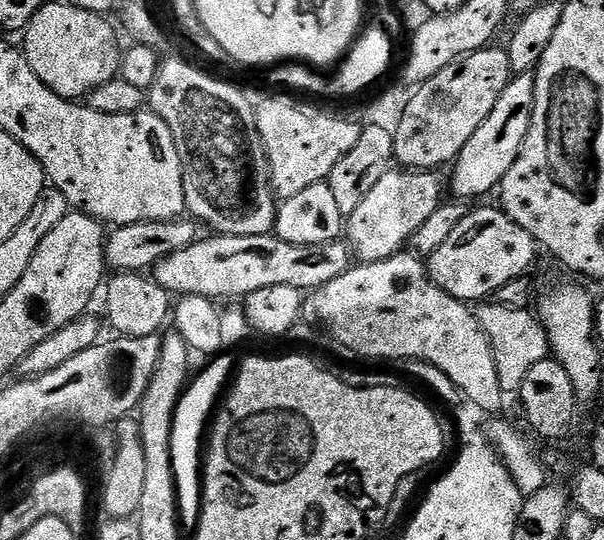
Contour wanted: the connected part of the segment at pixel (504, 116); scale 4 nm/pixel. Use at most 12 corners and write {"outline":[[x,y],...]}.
{"outline":[[514,75],[452,164],[456,198],[496,192],[515,165],[535,101]]}

